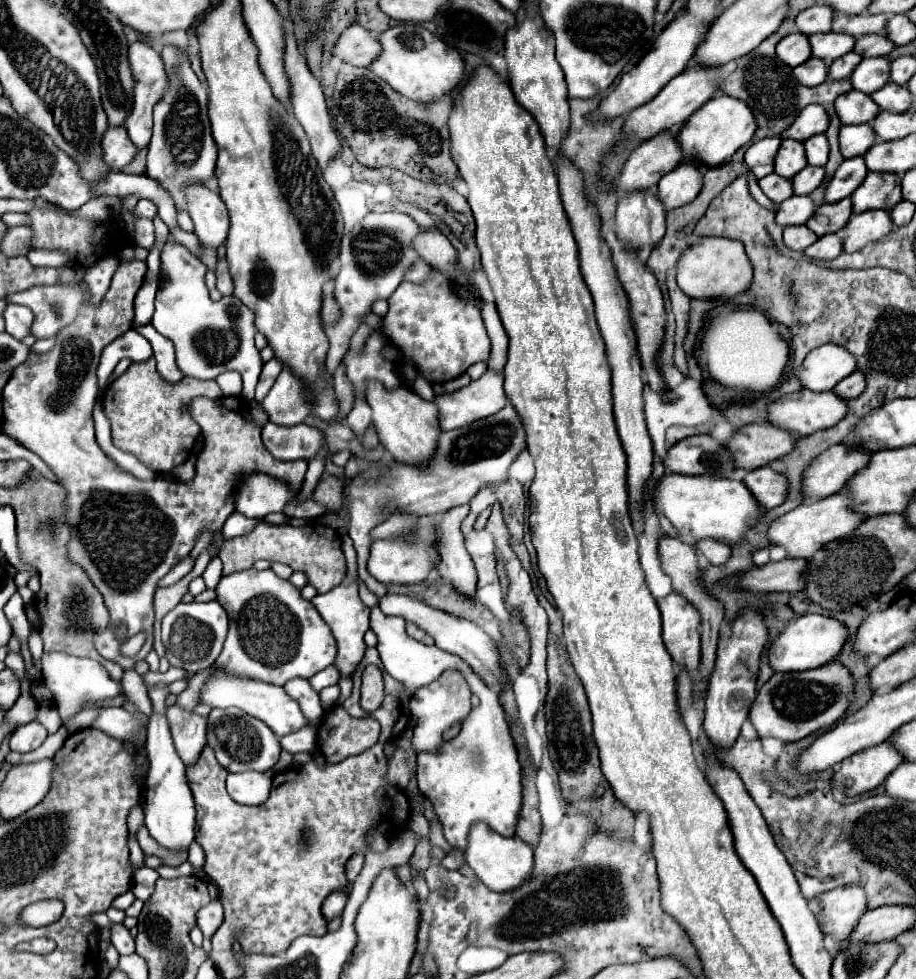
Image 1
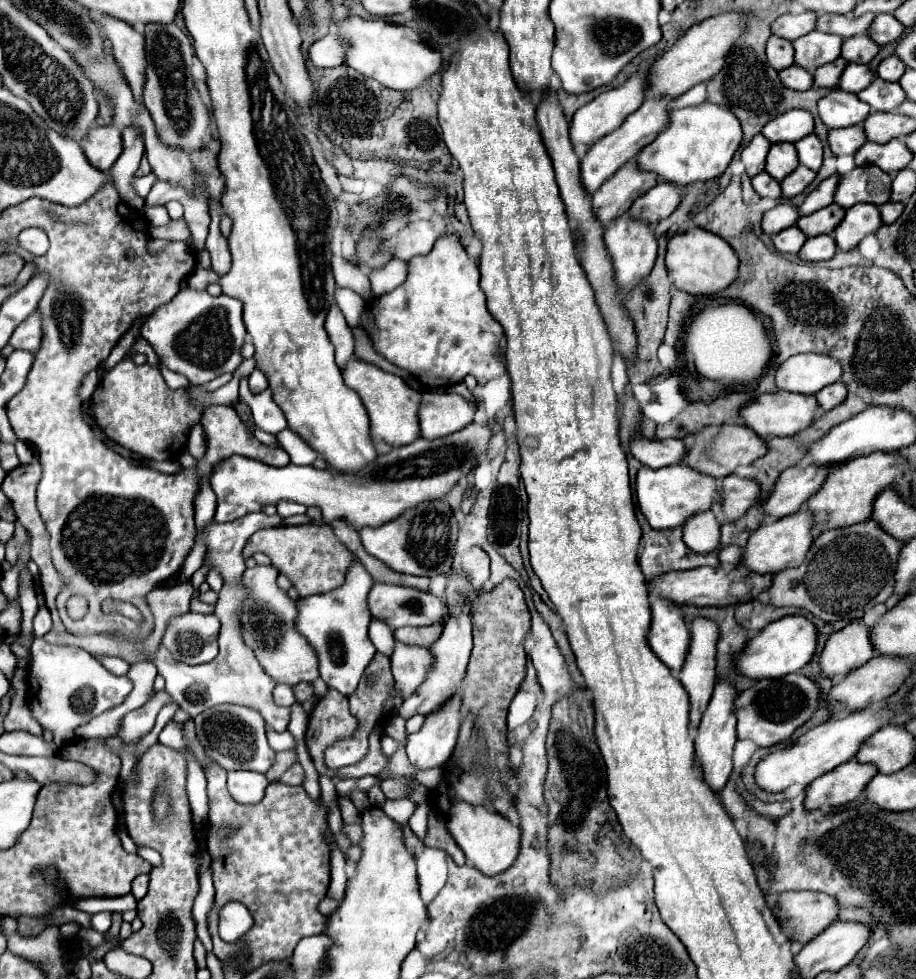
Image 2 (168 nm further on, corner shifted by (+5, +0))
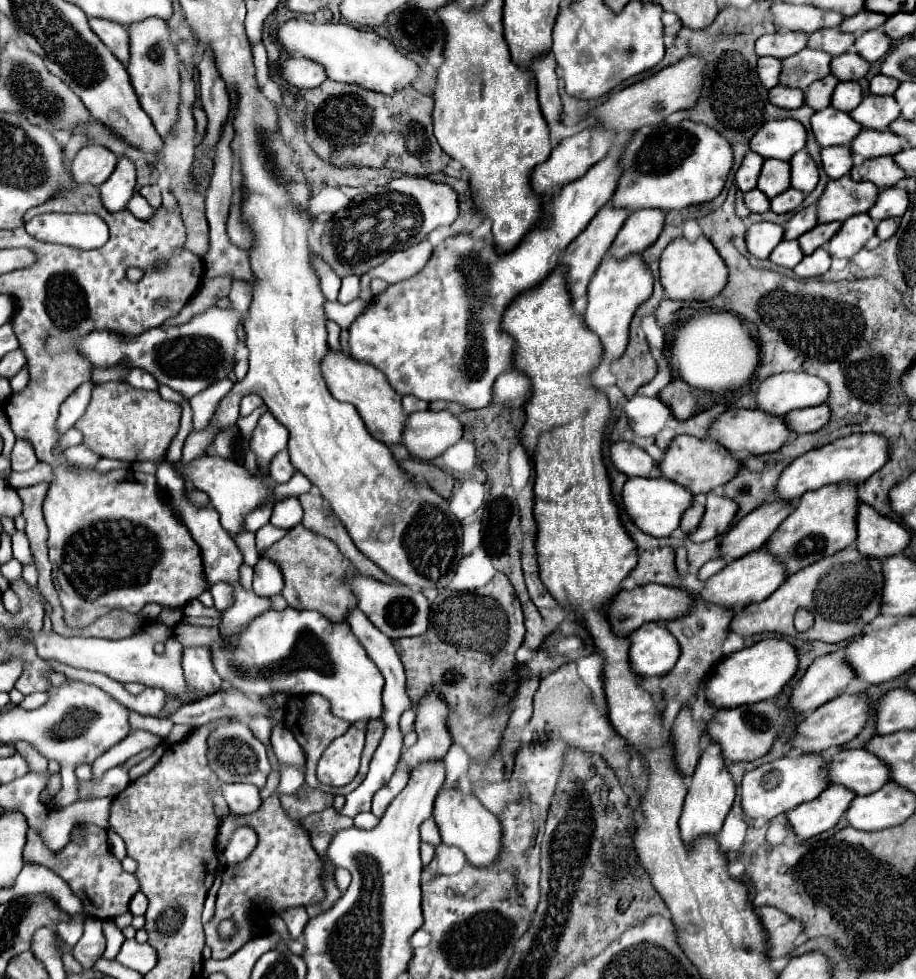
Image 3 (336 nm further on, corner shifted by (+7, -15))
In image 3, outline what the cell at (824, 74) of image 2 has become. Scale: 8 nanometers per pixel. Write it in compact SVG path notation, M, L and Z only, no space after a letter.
M828 75L828 77L820 79L820 81L814 81L814 83L808 87L808 91L804 93L804 95L806 95L806 103L808 103L812 109L816 109L816 111L828 107L836 85L838 85L838 79L836 79L834 75Z

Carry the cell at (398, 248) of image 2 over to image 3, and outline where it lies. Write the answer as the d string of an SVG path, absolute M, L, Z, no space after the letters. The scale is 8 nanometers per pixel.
M428 241L416 243L416 245L412 245L404 251L394 251L394 255L390 255L384 263L366 271L366 275L360 277L360 285L362 285L360 297L366 299L366 287L376 277L384 279L390 285L398 283L398 281L404 281L404 279L410 279L412 275L422 271L422 267L428 263L430 255L432 255L432 245Z

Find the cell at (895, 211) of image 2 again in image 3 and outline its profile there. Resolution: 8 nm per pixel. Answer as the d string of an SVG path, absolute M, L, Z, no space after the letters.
M884 219L884 221L880 221L878 223L878 227L876 227L876 235L884 241L884 239L890 239L894 233L896 233L896 229L898 229L898 225L900 225L900 219Z

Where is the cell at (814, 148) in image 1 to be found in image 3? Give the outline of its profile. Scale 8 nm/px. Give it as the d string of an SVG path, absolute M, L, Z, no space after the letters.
M806 149L798 151L798 155L790 159L790 165L792 165L792 187L802 191L804 195L814 191L818 183L818 167L808 155L808 151Z

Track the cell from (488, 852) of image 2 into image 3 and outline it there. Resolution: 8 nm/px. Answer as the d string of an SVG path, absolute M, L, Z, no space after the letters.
M442 789L436 797L432 815L434 815L434 821L438 823L442 843L450 845L450 847L458 847L474 867L488 867L498 861L498 855L502 849L502 825L500 825L498 817L494 817L474 795L466 795L460 789Z

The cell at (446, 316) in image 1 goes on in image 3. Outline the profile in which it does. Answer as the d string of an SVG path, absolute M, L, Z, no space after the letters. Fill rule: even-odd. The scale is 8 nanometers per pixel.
M612 151L602 161L592 165L586 175L564 185L560 195L552 197L546 203L546 219L534 231L530 231L514 251L506 255L498 255L492 243L476 241L470 235L454 235L442 241L418 275L388 285L388 289L382 295L374 297L372 305L350 325L350 355L380 369L394 391L398 391L400 395L414 395L428 403L436 399L458 401L466 405L466 409L482 409L490 405L492 385L496 377L512 365L514 339L500 331L504 309L516 295L542 283L542 279L546 279L546 275L558 265L560 251L566 249L568 243L590 223L598 209L612 199L614 187L618 187L618 175L622 175L620 151ZM476 321L480 323L478 333L482 339L476 347L472 347L470 327Z

